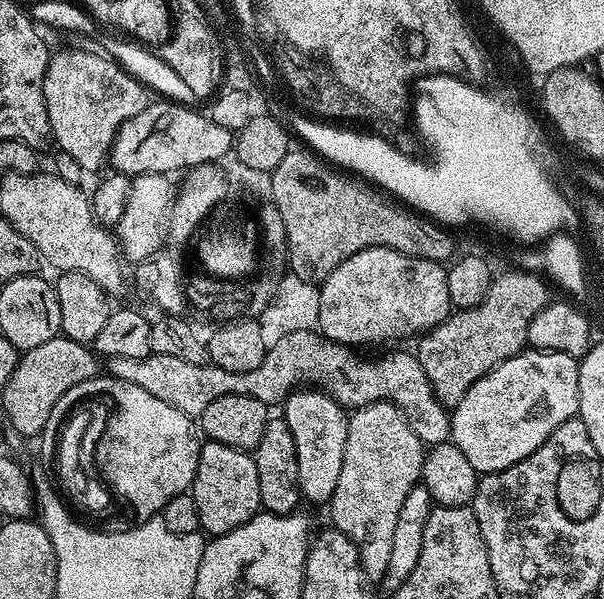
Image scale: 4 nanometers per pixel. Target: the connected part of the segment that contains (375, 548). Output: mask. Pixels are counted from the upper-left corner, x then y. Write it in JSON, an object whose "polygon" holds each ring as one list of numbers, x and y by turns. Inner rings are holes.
{"polygon":[[374,401,365,407,354,410,347,419,347,434,345,435,345,460,341,462,341,475,337,479,337,491,333,491,329,508,331,508,330,524,337,531,341,531,345,535,349,535,352,543,359,548,359,562,363,568,364,578,371,583,382,582,385,575,385,567,389,567,389,551,393,548,393,530,397,524,397,515,401,511,401,506,405,500,405,495,409,495,409,491,414,485,420,484,423,476,423,459,425,456,425,446,421,439,417,439,417,435,413,435,413,427,409,427,409,423,405,419,405,415,397,408,392,401]]}

